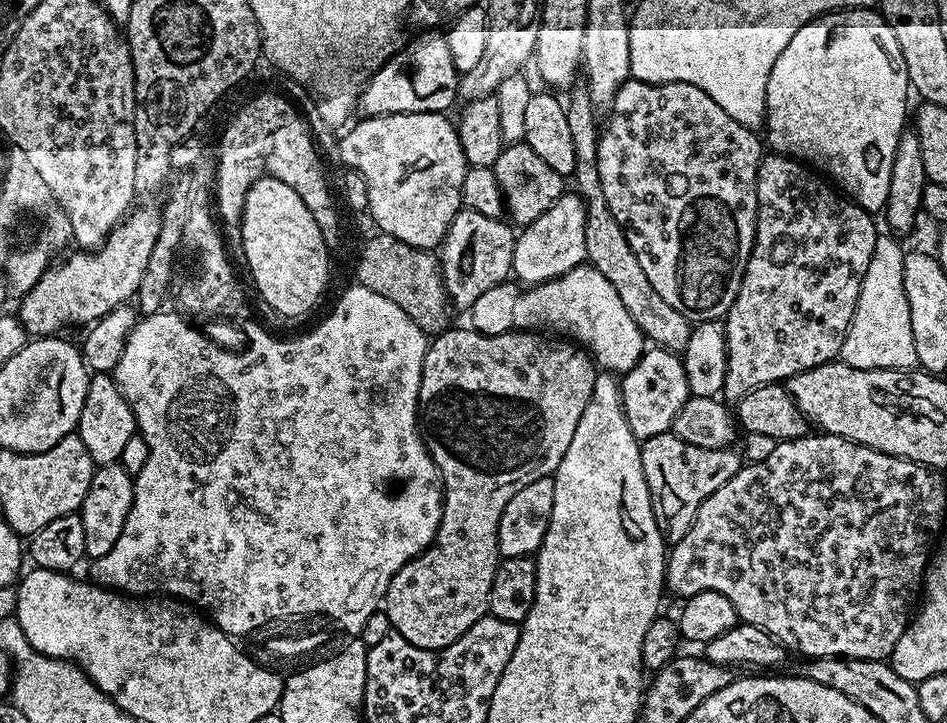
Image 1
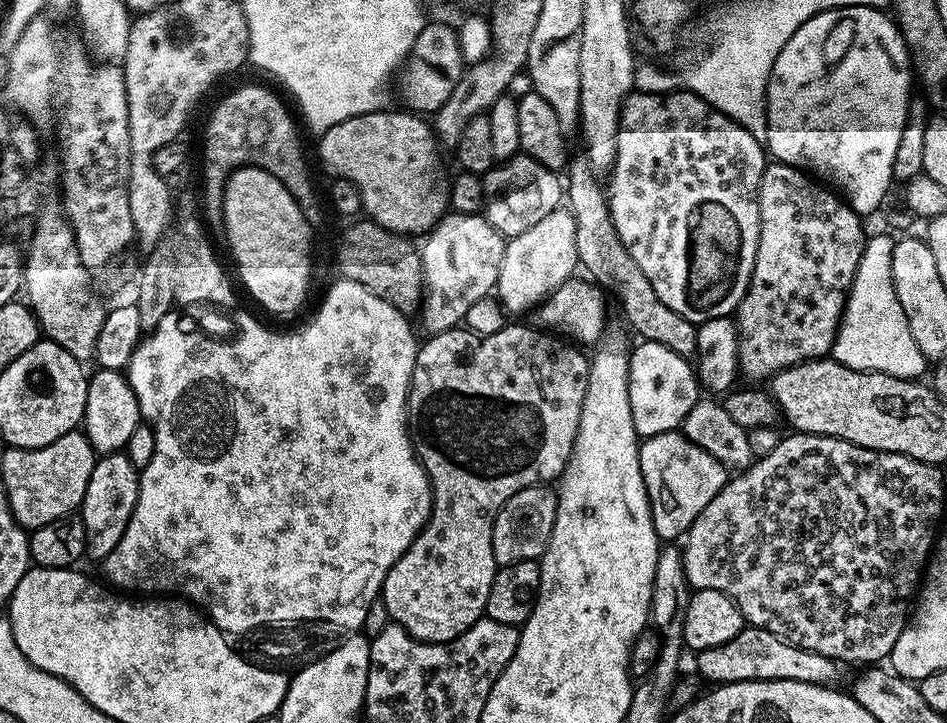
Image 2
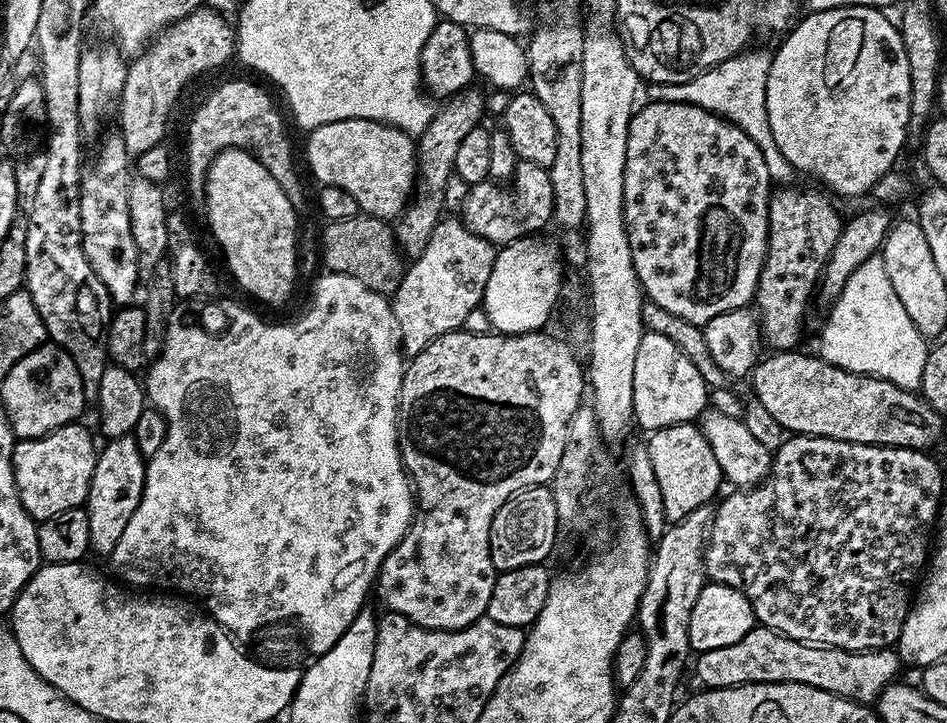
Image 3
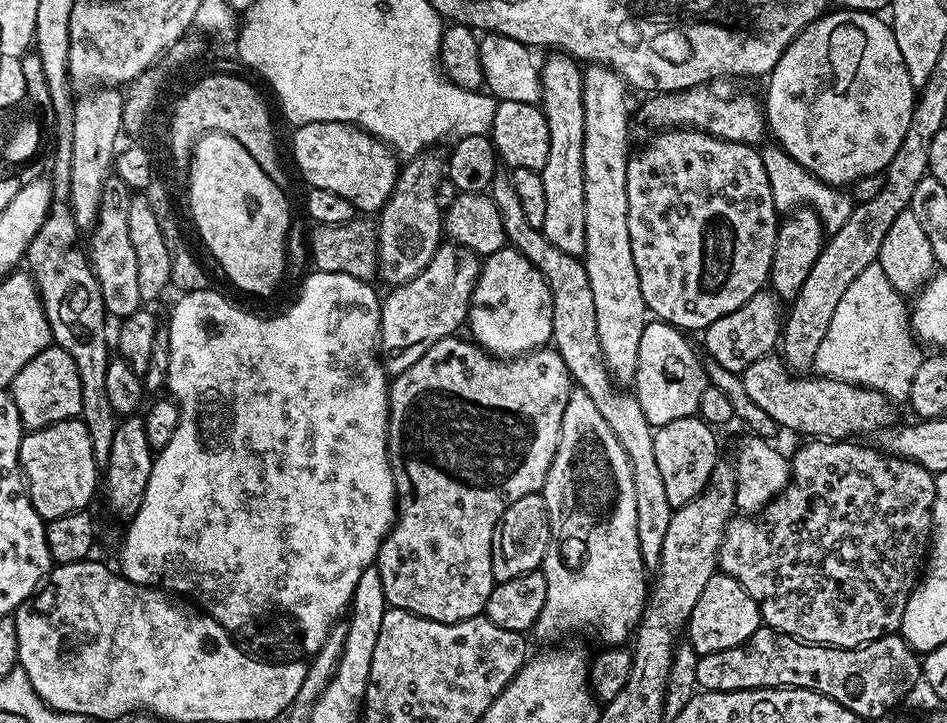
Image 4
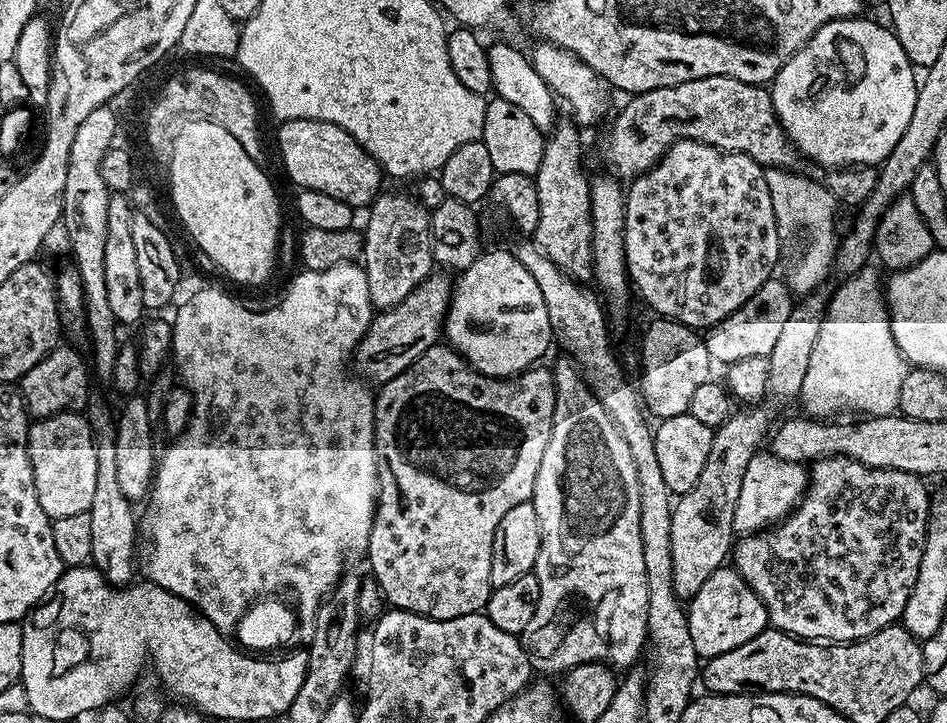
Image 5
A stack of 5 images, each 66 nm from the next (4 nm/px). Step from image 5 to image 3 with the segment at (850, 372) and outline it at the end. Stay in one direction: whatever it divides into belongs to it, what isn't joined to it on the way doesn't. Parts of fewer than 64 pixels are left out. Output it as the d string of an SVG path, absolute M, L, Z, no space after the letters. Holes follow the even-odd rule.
M883 255L866 258L866 262L850 274L842 294L831 305L830 311L832 313L824 324L818 349L826 363L845 368L848 372L889 380L899 388L919 389L930 344L918 326L910 322L910 314L906 314L898 294L894 294Z

